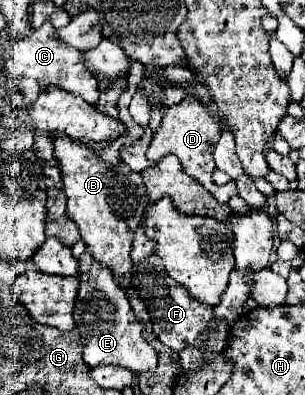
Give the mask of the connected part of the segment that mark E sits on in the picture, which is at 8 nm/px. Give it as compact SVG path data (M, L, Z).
M92 264L88 272L80 274L80 288L74 304L76 328L84 340L84 362L94 368L98 364L116 364L132 372L154 370L158 366L156 350L142 338L144 326L136 320L126 292L116 284L110 268Z

